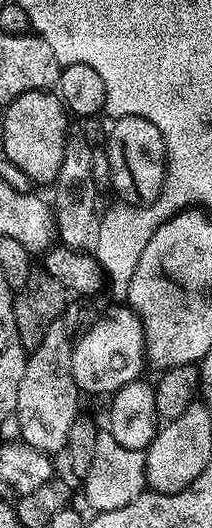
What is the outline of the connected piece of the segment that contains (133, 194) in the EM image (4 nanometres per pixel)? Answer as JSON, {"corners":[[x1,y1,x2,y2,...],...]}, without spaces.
{"corners":[[120,114,108,128,106,149,109,156,110,188,117,192,125,204,143,206,154,202,164,181,164,139,158,134,158,126,141,116]]}

